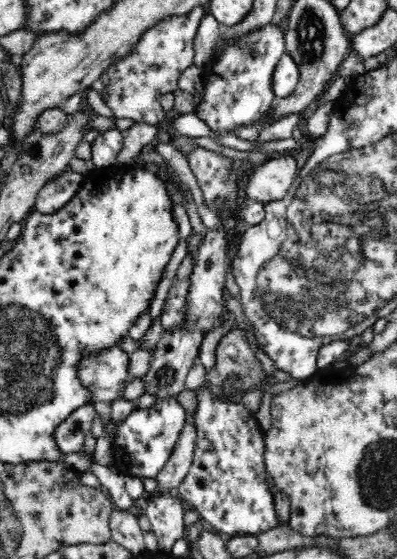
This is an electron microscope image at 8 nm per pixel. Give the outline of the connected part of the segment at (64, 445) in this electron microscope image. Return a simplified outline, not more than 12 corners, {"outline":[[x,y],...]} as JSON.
{"outline":[[81,406],[57,426],[56,444],[81,453],[97,411]]}

